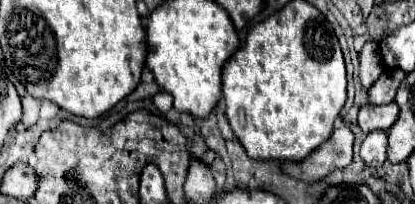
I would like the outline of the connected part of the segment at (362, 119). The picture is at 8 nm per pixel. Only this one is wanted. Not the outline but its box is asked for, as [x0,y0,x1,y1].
[358,102,398,132]

